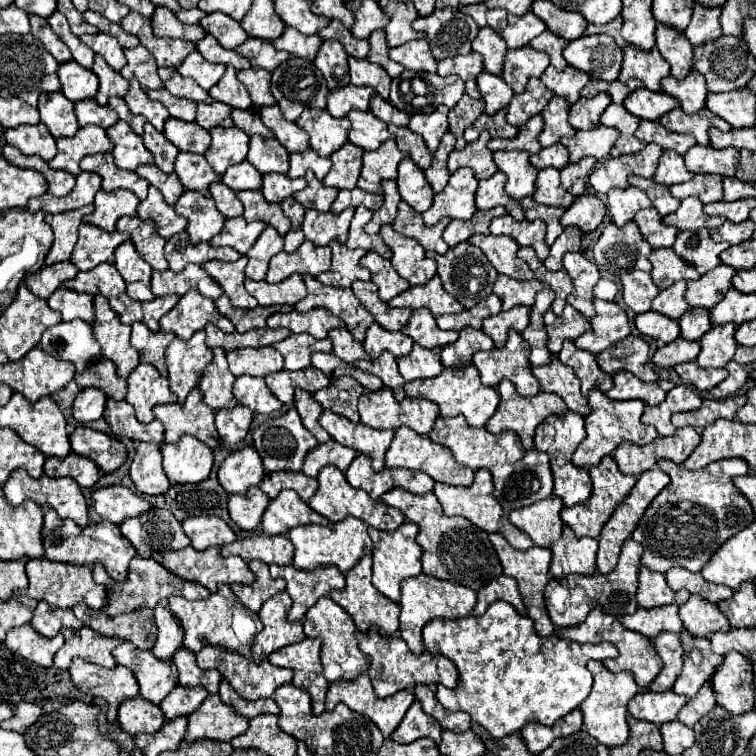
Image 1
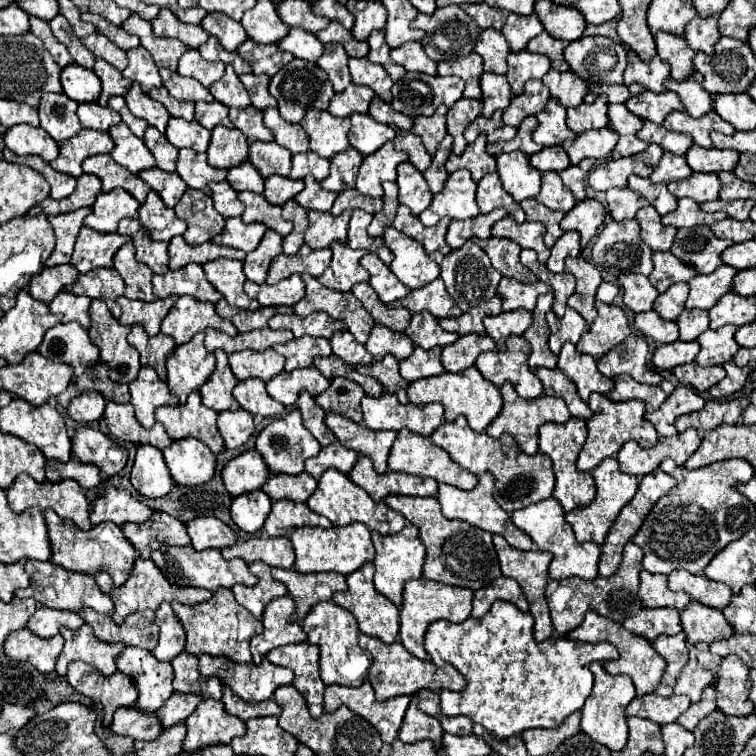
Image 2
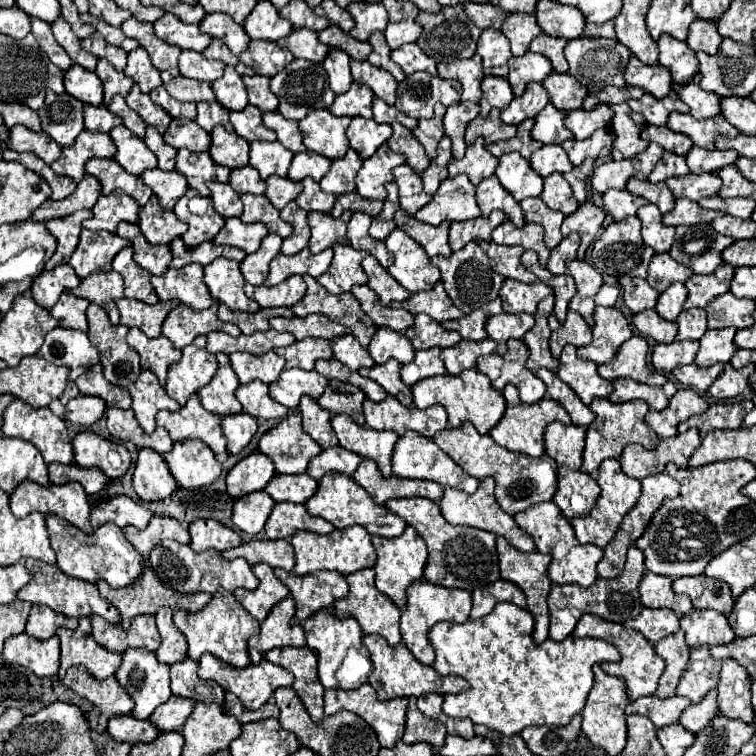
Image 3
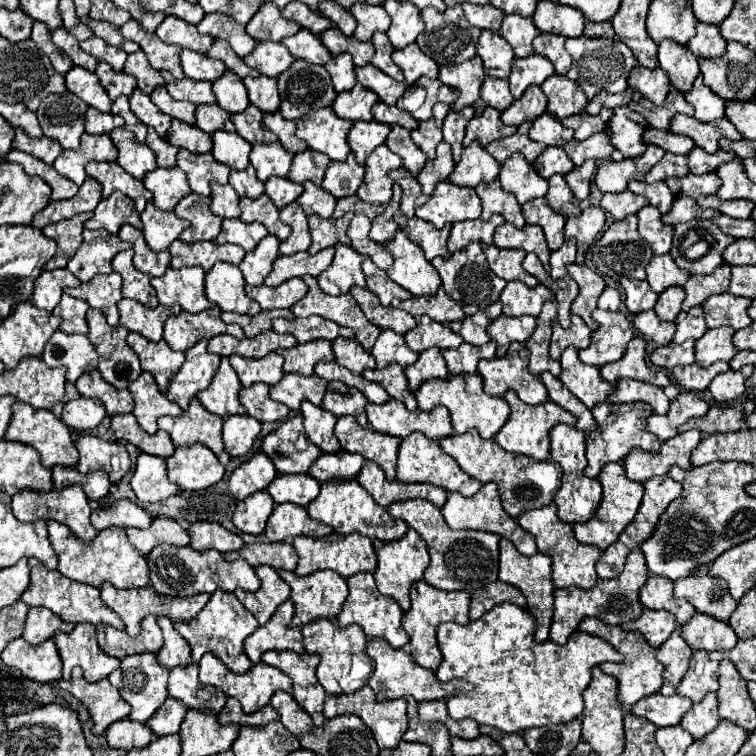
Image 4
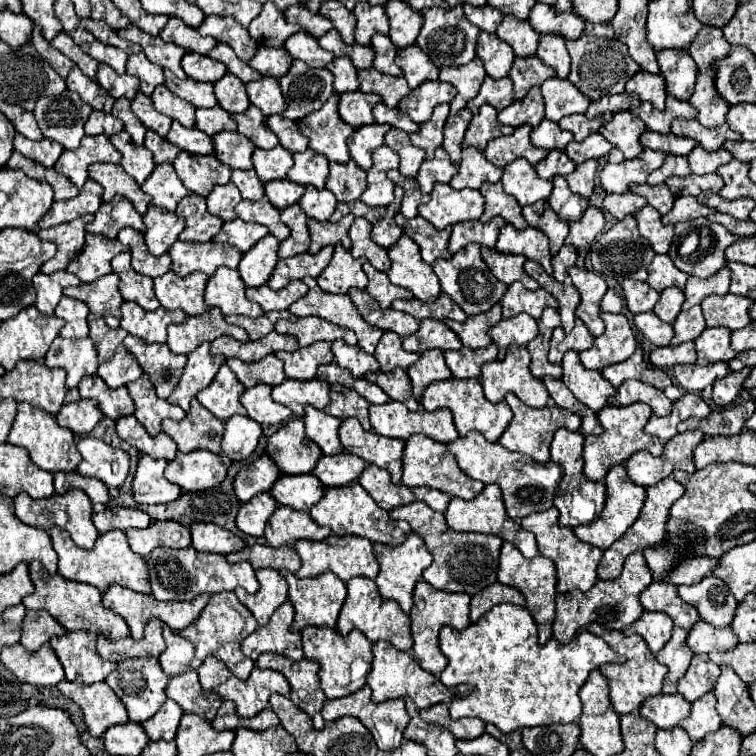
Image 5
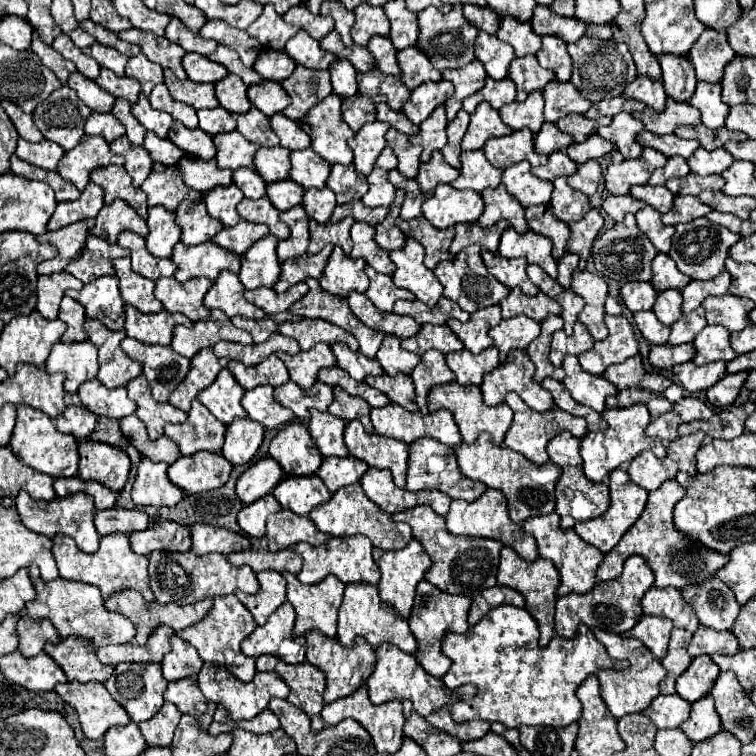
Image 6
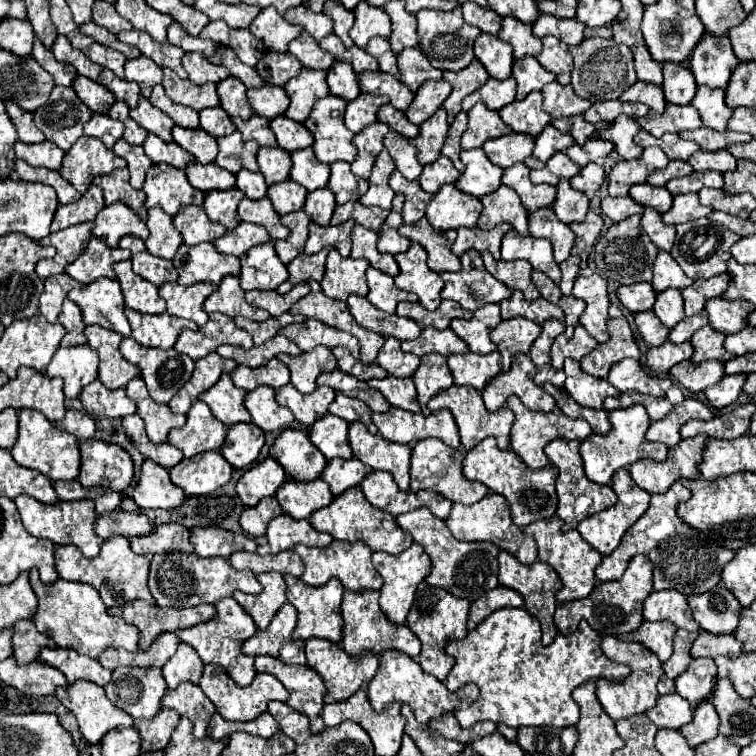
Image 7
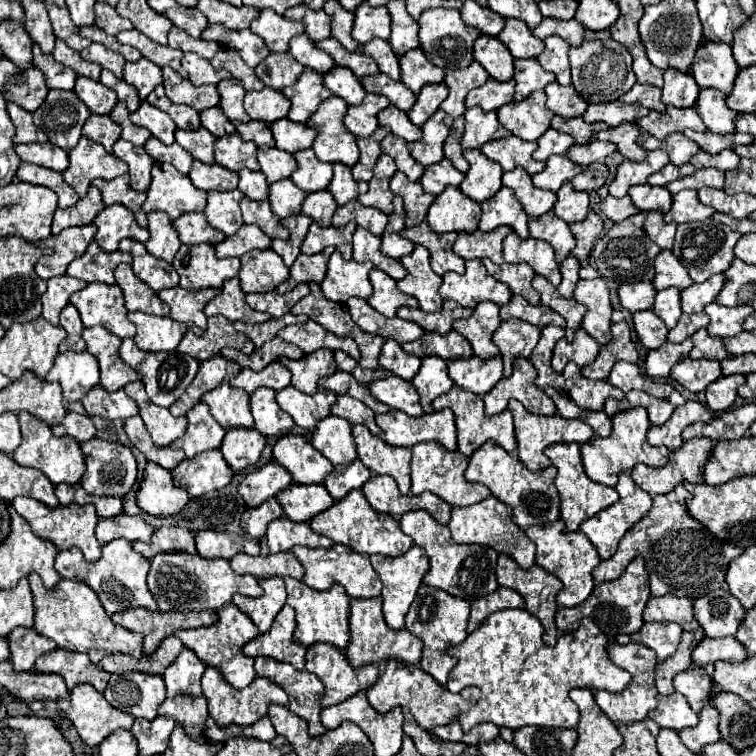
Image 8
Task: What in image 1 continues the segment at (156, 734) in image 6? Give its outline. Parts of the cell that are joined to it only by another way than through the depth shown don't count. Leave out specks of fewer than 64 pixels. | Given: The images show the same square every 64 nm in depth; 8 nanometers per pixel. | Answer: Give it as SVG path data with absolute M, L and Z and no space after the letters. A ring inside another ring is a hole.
M176 686L164 698L164 704L160 704L160 710L164 712L166 720L188 716L202 704L202 700L206 696L208 696L208 692L204 692L204 688L180 688L180 686Z

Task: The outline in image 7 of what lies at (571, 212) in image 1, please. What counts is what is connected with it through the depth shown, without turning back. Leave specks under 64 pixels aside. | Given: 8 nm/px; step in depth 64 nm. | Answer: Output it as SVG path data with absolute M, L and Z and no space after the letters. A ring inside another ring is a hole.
M594 210L588 212L588 216L586 216L584 222L572 222L572 224L570 224L572 232L576 234L576 242L574 242L572 254L576 254L576 256L582 260L582 266L586 266L590 248L594 246L596 238L600 236L602 226L604 226L604 222L602 222L602 218L598 216L598 212L594 212Z

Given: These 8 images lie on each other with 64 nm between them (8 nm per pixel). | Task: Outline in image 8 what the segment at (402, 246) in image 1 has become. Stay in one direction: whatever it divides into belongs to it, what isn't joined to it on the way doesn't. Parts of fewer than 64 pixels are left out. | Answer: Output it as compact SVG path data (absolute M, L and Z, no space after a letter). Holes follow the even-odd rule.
M416 246L414 252L400 262L408 270L408 274L398 282L398 288L404 294L414 296L424 312L440 312L444 302L438 294L442 278L430 268L430 252L424 246Z

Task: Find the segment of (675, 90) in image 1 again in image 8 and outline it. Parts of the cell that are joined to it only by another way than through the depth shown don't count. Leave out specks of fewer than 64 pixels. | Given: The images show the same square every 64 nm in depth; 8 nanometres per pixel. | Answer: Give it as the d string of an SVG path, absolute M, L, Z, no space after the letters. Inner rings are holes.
M702 90L700 100L696 102L696 110L700 118L704 120L704 124L708 126L708 130L716 134L734 134L736 132L734 120L738 114L726 106L724 92Z

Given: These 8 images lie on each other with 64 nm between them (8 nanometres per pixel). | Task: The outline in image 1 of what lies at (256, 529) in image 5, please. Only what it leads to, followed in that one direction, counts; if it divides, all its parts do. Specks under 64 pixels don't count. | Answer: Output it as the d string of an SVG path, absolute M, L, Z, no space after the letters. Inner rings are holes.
M256 486L246 494L234 494L228 498L230 518L242 530L256 530L262 522L262 514L268 508L270 498Z

